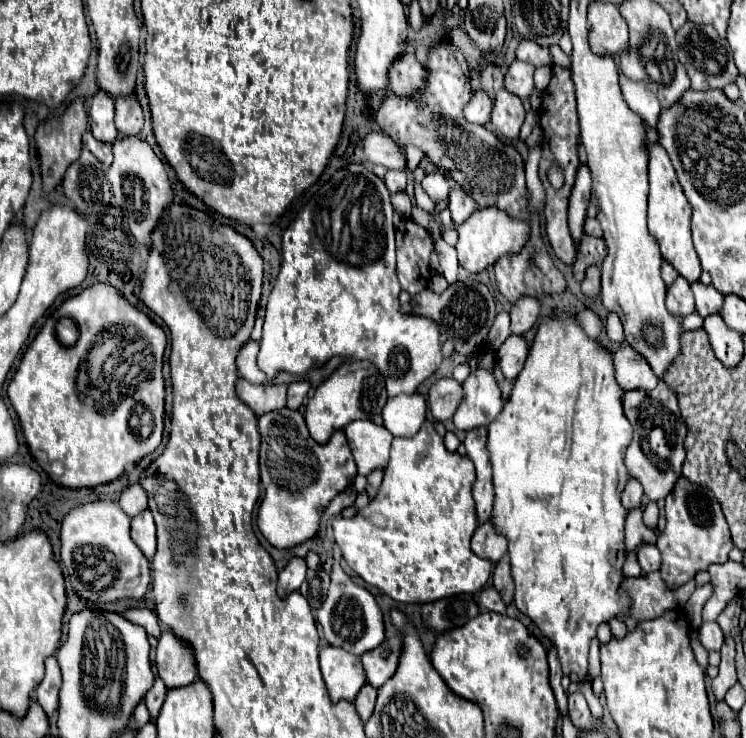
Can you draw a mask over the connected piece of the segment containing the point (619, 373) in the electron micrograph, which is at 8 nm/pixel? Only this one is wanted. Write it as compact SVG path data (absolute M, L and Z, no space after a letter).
M628 344L614 352L616 382L624 390L644 390L650 392L658 384L658 376L652 372L648 362Z

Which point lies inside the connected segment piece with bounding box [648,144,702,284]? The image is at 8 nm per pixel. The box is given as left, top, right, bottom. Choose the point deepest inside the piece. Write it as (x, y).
(669, 214)

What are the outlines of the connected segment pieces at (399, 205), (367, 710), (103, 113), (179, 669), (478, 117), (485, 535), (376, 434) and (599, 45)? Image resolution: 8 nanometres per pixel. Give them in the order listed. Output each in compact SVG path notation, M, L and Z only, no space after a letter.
M404 192L392 194L392 206L394 206L394 210L396 210L396 212L398 212L402 218L408 218L408 216L410 216L412 202L410 202L408 194L404 194Z
M366 684L366 686L358 692L358 696L356 696L356 700L354 700L354 706L356 706L356 710L358 710L358 714L360 714L360 718L362 718L364 722L372 716L374 704L376 704L376 690L370 688L370 684Z
M98 92L90 104L90 130L96 140L114 142L116 126L114 126L114 98L106 92Z
M164 632L158 640L156 668L166 688L188 686L190 682L196 680L196 664L192 650L172 632Z
M476 90L464 108L466 120L480 126L490 122L490 112L492 112L492 100L484 90Z
M486 522L476 528L470 548L476 552L476 556L482 556L486 560L492 560L492 564L496 564L506 554L508 544L506 544L506 538L496 534L490 522Z
M354 420L344 432L358 466L358 474L368 476L372 470L384 470L388 466L394 436L384 426L376 426L370 420Z
M592 2L588 6L588 44L594 54L620 56L628 52L628 26L614 4Z

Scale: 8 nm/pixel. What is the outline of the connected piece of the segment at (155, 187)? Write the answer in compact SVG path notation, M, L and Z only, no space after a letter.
M130 136L114 142L114 162L110 164L106 176L112 188L114 202L122 208L132 236L138 240L138 244L150 248L150 232L158 226L164 210L174 200L164 164L144 140L140 140L138 136Z

